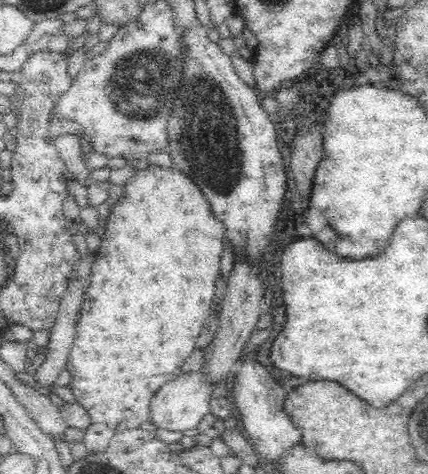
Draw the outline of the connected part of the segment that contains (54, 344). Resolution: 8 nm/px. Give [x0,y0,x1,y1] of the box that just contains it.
[33,283,84,388]

